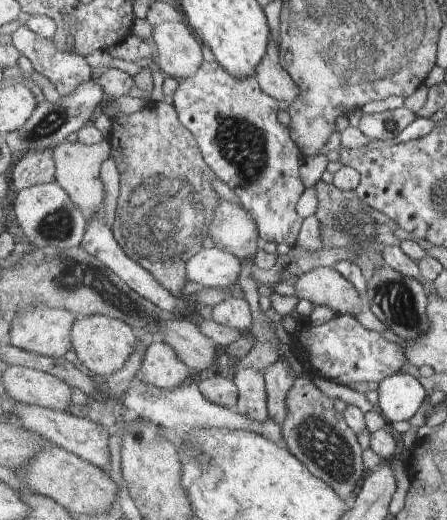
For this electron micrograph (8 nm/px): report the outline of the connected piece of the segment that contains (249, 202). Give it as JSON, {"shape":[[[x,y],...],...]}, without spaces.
{"shape":[[[204,60],[202,67],[200,67],[200,71],[198,71],[194,77],[184,78],[183,80],[180,79],[179,83],[180,87],[178,87],[178,91],[176,91],[173,95],[173,104],[174,107],[177,108],[182,123],[184,123],[186,127],[190,128],[190,131],[192,131],[197,137],[202,155],[205,157],[205,161],[209,164],[211,169],[216,171],[216,176],[223,180],[233,190],[235,195],[243,204],[245,210],[250,212],[250,215],[257,220],[259,237],[263,240],[263,242],[273,241],[276,244],[286,243],[290,247],[296,246],[298,237],[300,237],[301,234],[303,223],[305,222],[305,219],[300,216],[300,213],[297,211],[297,203],[300,201],[302,194],[304,194],[307,189],[304,187],[302,173],[300,173],[300,169],[302,169],[302,159],[300,159],[300,155],[302,155],[302,153],[300,153],[300,149],[298,149],[299,145],[295,142],[294,136],[291,134],[290,126],[282,125],[282,123],[280,123],[280,119],[278,119],[278,109],[280,110],[279,101],[274,96],[268,95],[268,93],[262,89],[257,75],[246,77],[246,79],[240,79],[240,77],[232,75],[230,71],[226,71],[226,68],[222,67],[222,64],[220,64],[217,60],[211,62]]]}

